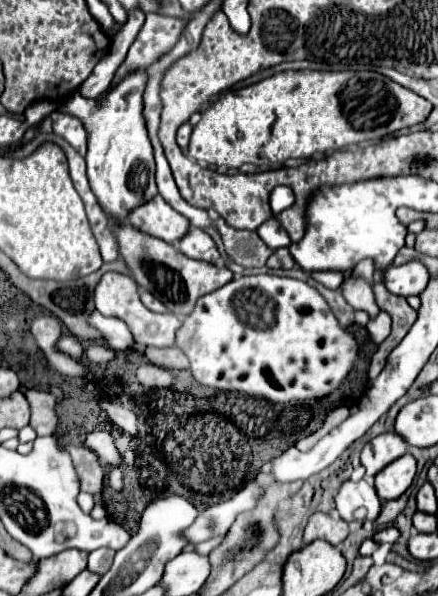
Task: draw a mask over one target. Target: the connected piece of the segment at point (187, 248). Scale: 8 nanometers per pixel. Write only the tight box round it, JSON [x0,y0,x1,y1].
[177,228,219,264]

